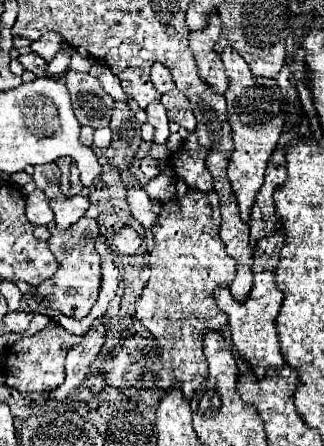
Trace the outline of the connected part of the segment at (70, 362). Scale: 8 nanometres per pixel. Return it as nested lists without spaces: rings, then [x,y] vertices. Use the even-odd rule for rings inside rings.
[[[98,321],[82,339],[78,347],[72,347],[66,357],[66,381],[52,391],[56,401],[66,399],[88,375],[88,369],[98,359],[100,349],[104,347],[104,323]]]

